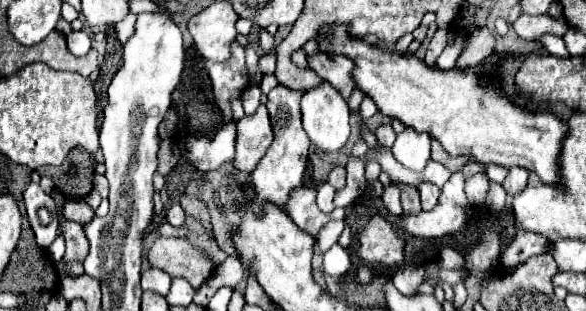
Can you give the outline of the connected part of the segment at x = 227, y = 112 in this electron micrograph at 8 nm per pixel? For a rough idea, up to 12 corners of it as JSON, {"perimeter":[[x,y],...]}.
{"perimeter":[[235,43],[231,59],[205,61],[213,81],[213,95],[231,121],[229,99],[247,85],[245,49]]}

